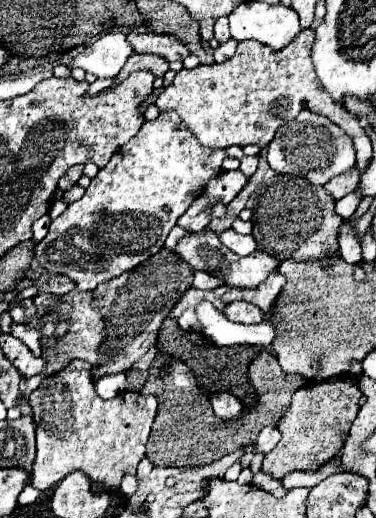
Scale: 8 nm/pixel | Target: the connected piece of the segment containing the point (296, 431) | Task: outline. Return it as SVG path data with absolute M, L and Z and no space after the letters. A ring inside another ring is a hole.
M331 377L319 385L301 387L291 401L285 417L279 421L279 429L283 439L279 445L265 455L263 471L281 479L293 471L317 471L331 459L341 457L343 449L343 433L351 429L359 413L359 387L345 377Z

